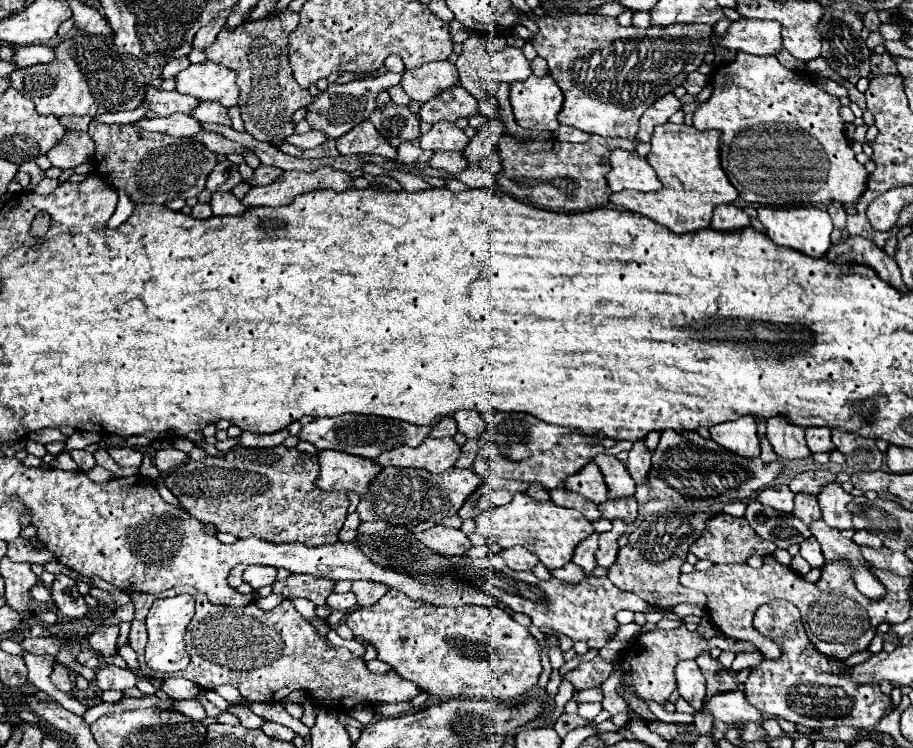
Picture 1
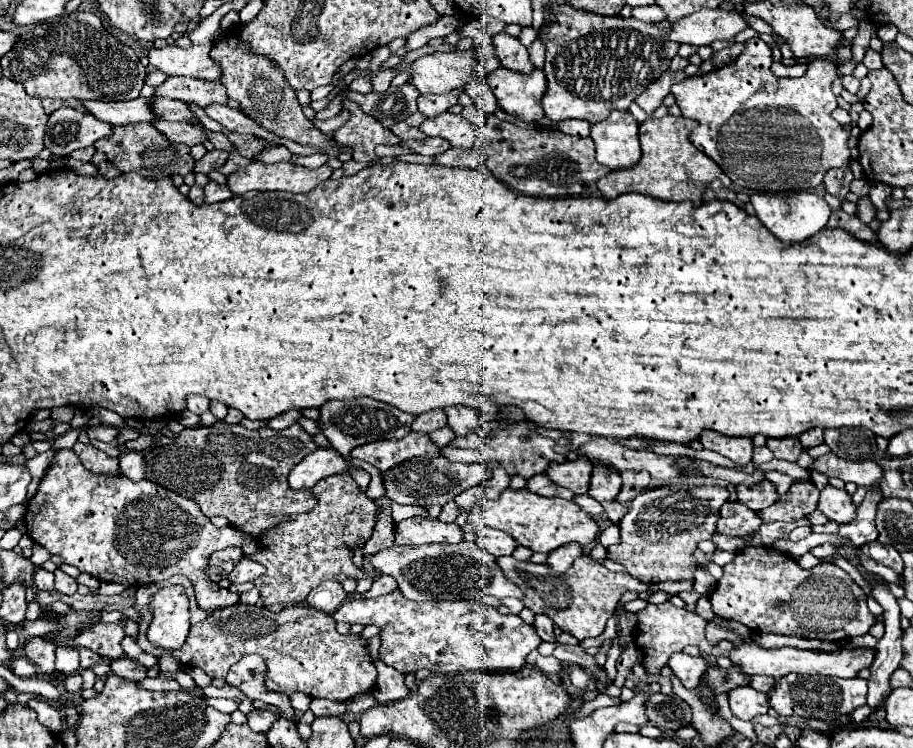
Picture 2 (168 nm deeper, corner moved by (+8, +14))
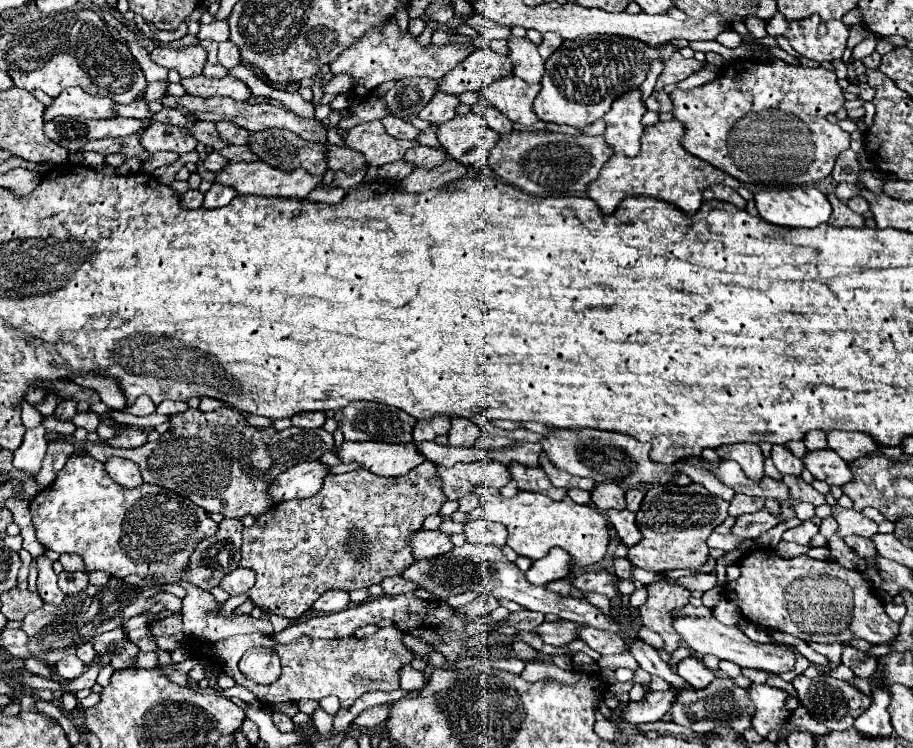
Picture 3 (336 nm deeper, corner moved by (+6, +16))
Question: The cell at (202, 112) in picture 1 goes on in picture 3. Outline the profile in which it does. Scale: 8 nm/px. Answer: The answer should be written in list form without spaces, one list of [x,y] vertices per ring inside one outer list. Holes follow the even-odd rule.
[[[219,122],[217,124],[217,132],[221,136],[223,142],[227,144],[247,144],[247,136],[249,136],[249,130],[243,130],[243,128],[237,128],[233,122]]]

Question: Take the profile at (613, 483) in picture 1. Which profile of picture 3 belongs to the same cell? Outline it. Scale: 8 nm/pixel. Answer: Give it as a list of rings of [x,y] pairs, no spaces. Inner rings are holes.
[[[599,484],[591,492],[591,502],[601,512],[607,512],[607,510],[623,510],[625,508],[625,492],[617,484]]]

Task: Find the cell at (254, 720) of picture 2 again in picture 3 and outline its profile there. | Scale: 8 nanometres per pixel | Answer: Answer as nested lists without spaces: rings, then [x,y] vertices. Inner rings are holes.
[[[273,712],[273,722],[277,724],[277,728],[281,732],[291,732],[295,728],[293,722],[291,722],[291,718],[287,714],[281,714],[281,712]]]

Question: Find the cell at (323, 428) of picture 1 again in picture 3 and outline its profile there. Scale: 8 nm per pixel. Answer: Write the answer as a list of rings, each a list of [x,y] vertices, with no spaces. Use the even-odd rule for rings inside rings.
[[[353,402],[337,410],[335,420],[345,440],[377,440],[389,444],[411,442],[415,418],[377,402]]]

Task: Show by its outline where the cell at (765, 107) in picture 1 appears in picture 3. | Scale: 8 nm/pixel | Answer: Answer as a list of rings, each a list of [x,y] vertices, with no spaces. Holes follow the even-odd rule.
[[[783,60],[771,62],[737,62],[725,76],[715,78],[693,90],[671,90],[671,114],[683,122],[683,148],[735,176],[739,182],[801,186],[827,178],[835,166],[835,158],[849,148],[849,134],[837,124],[827,122],[827,114],[843,108],[843,94],[837,76],[821,66],[793,66]],[[769,112],[769,140],[743,140],[733,134],[745,118],[761,118]]]

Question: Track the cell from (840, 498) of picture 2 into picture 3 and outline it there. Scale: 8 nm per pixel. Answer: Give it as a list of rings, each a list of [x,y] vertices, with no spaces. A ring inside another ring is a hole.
[[[839,504],[833,506],[833,512],[835,512],[835,520],[839,524],[839,534],[841,538],[849,536],[849,534],[859,534],[859,536],[873,536],[879,528],[877,528],[877,522],[873,522],[871,518],[865,518],[861,512],[857,510],[847,510],[847,508],[841,508]]]

